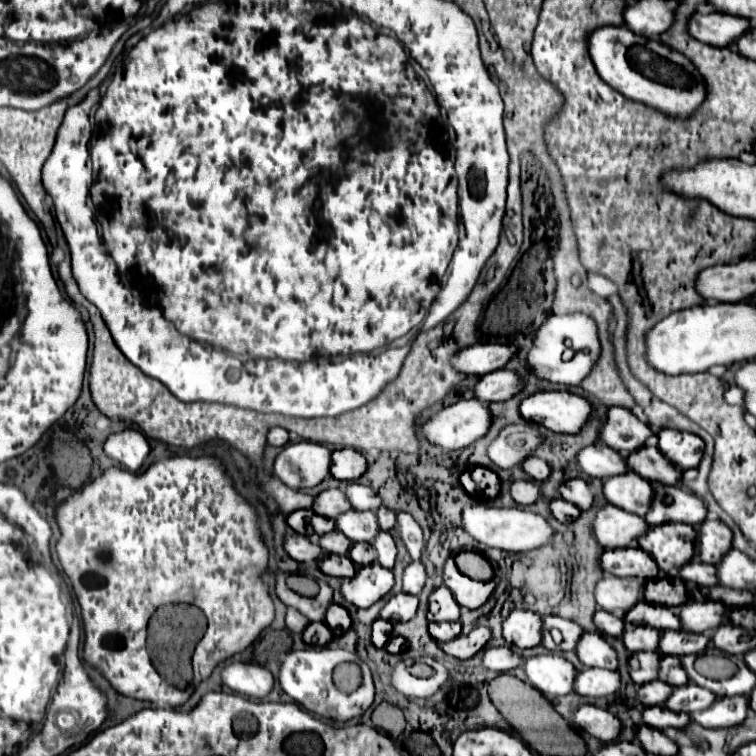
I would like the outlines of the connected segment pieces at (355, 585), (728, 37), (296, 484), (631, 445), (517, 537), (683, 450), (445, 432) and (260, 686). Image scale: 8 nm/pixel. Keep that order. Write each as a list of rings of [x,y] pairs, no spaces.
[[[370,564],[362,566],[356,578],[342,580],[342,594],[354,606],[368,608],[380,598],[384,598],[392,590],[392,586],[394,574],[380,564]]]
[[[696,12],[690,18],[688,30],[690,34],[710,46],[720,46],[728,48],[744,28],[748,28],[750,20],[740,20],[740,16],[728,16],[724,12],[710,12],[710,14],[700,14]]]
[[[316,442],[286,444],[274,462],[274,474],[290,488],[302,490],[320,484],[330,474],[332,450]]]
[[[618,406],[608,410],[608,420],[600,434],[604,444],[626,456],[628,452],[640,448],[640,444],[644,444],[650,436],[654,436],[654,432],[646,422],[638,420],[628,408],[618,408]]]
[[[472,504],[462,512],[462,526],[474,540],[490,548],[500,548],[508,552],[526,552],[540,548],[548,544],[554,536],[552,526],[540,514],[524,508],[494,508],[484,504]]]
[[[662,430],[658,434],[658,440],[658,448],[662,450],[662,454],[682,472],[700,464],[704,454],[704,440],[700,436],[678,430]]]
[[[468,398],[440,410],[436,416],[422,424],[420,432],[428,442],[450,452],[466,448],[482,438],[490,424],[492,414],[488,404],[476,398]]]
[[[234,662],[222,670],[222,680],[234,692],[248,698],[266,698],[274,688],[274,676],[260,664]]]

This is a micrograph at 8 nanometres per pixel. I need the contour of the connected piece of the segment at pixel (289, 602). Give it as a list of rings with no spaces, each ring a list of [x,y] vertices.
[[[280,572],[280,574],[276,576],[276,594],[278,594],[278,598],[280,598],[286,606],[296,608],[296,610],[298,610],[300,614],[304,614],[310,622],[324,620],[324,612],[326,612],[328,604],[332,604],[332,588],[326,586],[326,584],[322,584],[318,596],[314,596],[314,598],[304,598],[304,596],[300,596],[300,594],[296,594],[296,592],[292,592],[292,590],[288,588],[286,576],[288,576],[288,574],[284,574],[284,572]]]

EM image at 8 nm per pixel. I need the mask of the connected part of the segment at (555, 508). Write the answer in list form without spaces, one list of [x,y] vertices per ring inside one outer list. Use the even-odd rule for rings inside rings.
[[[564,498],[552,500],[550,502],[550,510],[556,516],[556,520],[560,520],[560,522],[572,522],[572,520],[576,520],[576,516],[580,516],[580,508],[570,504],[570,502],[566,502]]]

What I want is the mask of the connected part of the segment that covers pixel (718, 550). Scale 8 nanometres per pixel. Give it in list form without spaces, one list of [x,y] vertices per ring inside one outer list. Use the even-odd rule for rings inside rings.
[[[706,520],[698,532],[696,554],[706,564],[718,564],[732,548],[732,530],[720,520]]]

